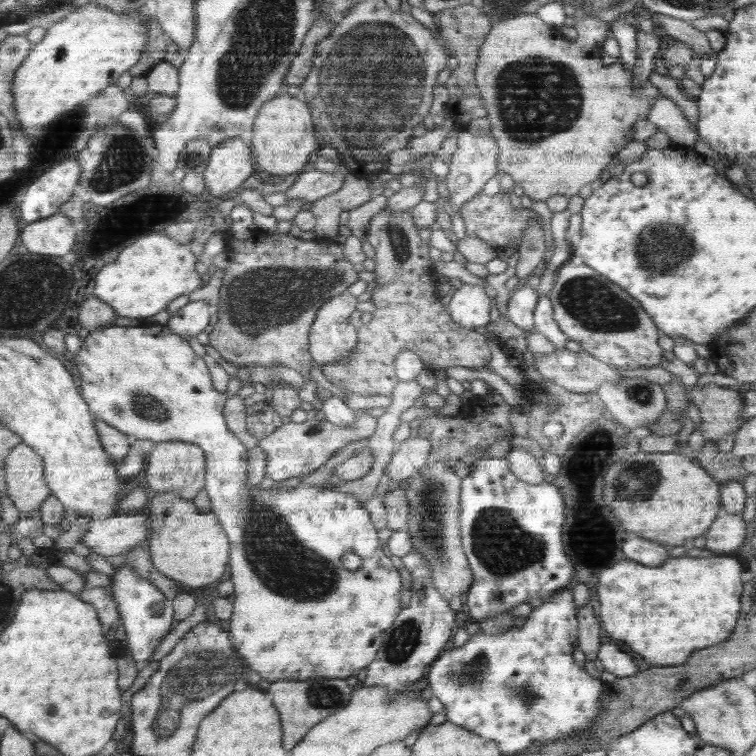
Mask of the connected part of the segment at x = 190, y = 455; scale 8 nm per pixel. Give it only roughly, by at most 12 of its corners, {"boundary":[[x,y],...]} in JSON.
{"boundary":[[155,443],[146,487],[192,501],[205,489],[204,449]]}

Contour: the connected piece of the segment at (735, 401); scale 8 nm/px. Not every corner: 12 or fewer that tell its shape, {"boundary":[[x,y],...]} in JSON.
{"boundary":[[710,383],[691,396],[716,442],[743,425],[740,391]]}

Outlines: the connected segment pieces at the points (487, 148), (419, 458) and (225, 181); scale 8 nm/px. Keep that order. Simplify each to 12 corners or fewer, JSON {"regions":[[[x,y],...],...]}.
{"regions":[[[465,129],[444,176],[454,212],[497,174],[490,133]],[[415,432],[396,447],[390,481],[417,476],[432,448]],[[240,137],[211,150],[203,172],[210,198],[226,196],[252,174]]]}

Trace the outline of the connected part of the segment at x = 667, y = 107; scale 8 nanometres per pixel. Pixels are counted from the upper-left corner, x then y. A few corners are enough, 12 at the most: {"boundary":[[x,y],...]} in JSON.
{"boundary":[[661,93],[647,119],[674,144],[692,147],[697,125]]}

